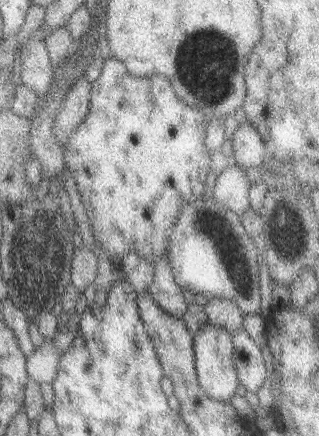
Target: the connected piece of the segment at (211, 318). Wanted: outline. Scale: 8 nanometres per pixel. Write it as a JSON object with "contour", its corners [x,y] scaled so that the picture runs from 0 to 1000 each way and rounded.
{"contour":[[[655,686],[639,697],[649,745],[668,745],[715,764],[759,752],[765,720],[724,686]]]}

